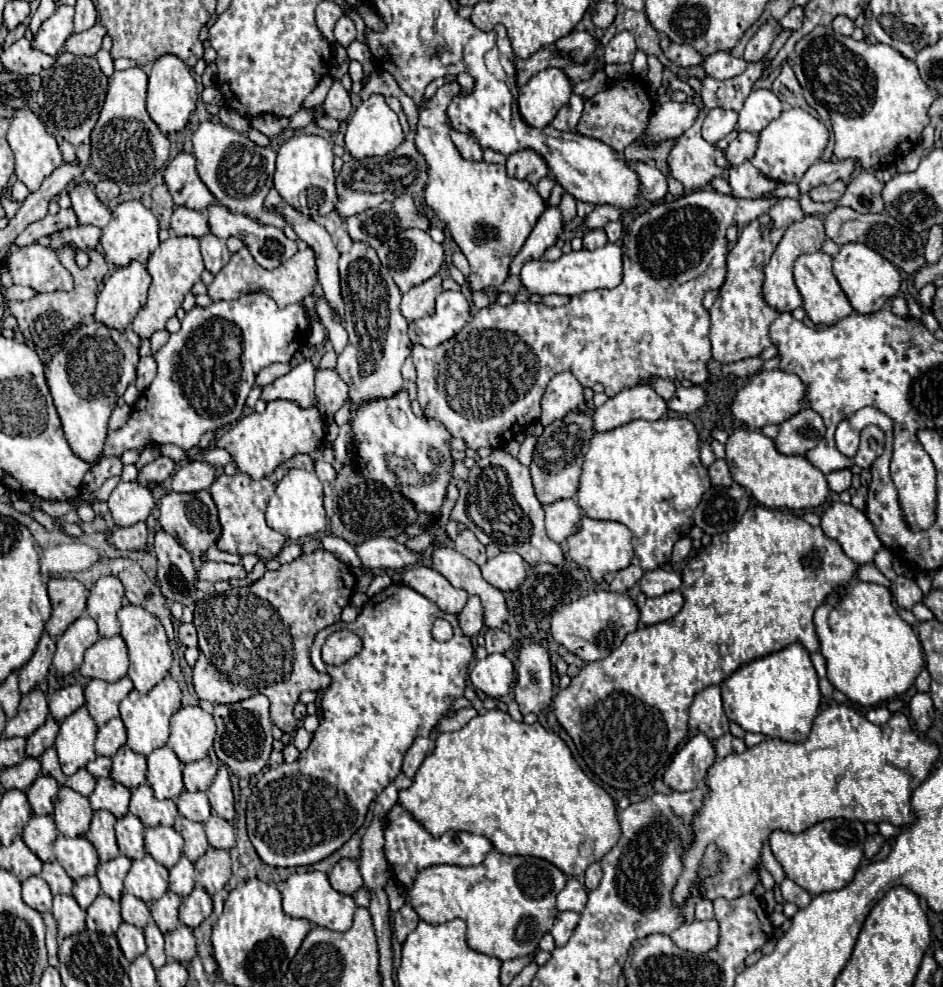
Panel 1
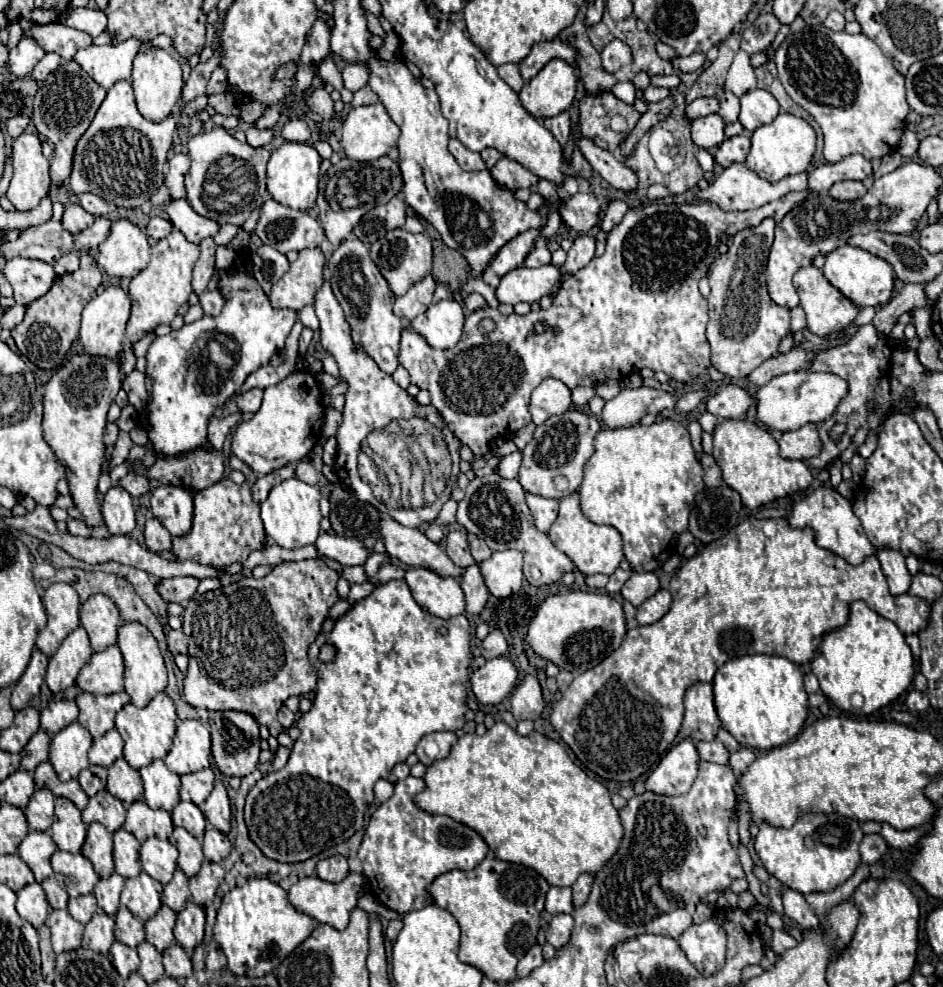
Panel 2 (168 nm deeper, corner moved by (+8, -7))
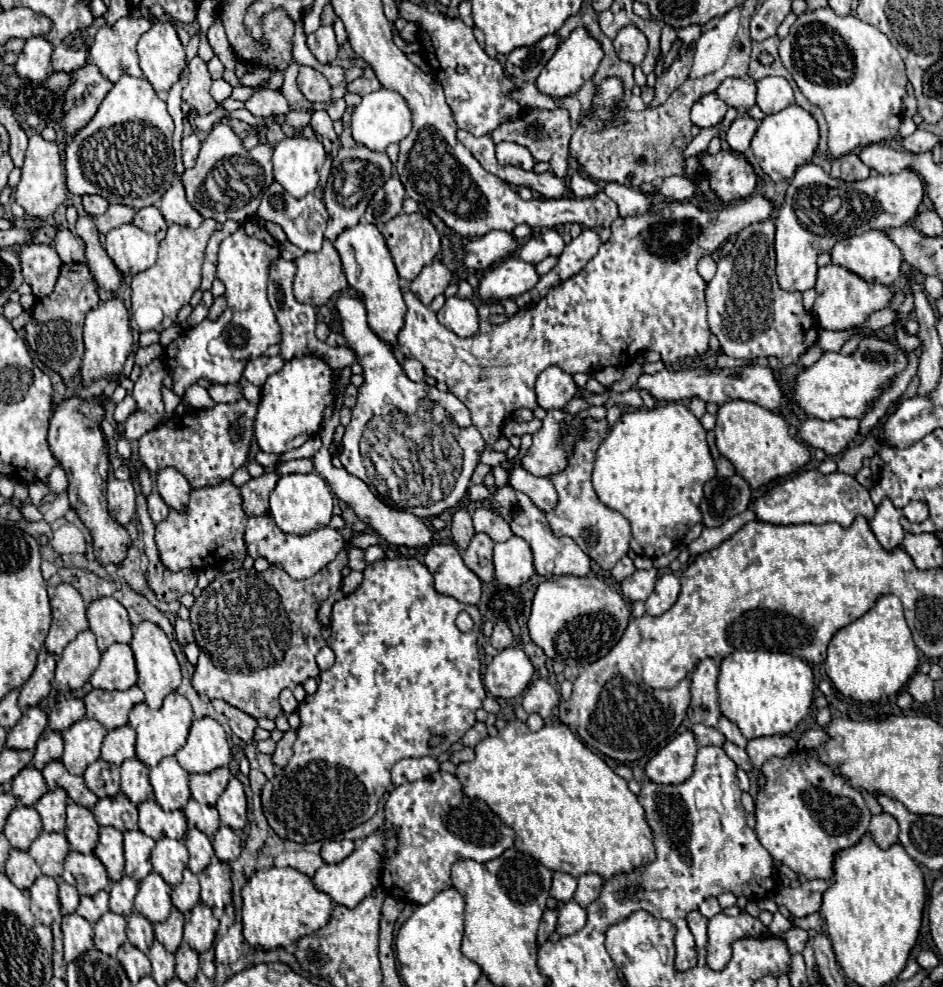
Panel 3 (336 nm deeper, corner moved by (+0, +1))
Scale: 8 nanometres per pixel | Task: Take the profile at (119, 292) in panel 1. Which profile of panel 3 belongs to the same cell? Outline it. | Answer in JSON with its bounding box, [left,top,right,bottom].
[82,299,132,385]

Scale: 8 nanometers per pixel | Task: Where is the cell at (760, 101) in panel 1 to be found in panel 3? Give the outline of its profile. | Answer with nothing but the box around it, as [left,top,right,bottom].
[756,77,794,115]

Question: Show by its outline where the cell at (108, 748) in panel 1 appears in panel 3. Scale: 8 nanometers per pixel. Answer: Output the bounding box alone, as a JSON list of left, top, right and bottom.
[102,725,136,765]

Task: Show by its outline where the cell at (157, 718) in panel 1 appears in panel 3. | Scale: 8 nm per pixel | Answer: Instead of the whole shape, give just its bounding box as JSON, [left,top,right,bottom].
[128,693,194,767]

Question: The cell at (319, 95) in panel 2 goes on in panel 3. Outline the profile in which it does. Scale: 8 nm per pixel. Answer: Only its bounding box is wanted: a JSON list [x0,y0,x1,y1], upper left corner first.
[298,65,332,103]

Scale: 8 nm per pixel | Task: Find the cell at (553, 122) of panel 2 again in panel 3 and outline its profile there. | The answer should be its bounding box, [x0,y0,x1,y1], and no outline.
[492,107,572,177]

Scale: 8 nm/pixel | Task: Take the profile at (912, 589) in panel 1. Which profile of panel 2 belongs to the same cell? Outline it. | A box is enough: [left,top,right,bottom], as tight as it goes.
[878,549,912,597]

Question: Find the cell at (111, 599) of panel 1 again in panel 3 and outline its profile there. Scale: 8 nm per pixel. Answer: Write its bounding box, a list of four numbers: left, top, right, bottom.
[86,597,132,651]

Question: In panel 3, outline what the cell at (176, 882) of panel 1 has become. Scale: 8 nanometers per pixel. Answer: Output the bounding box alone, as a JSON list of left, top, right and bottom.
[172,869,200,915]

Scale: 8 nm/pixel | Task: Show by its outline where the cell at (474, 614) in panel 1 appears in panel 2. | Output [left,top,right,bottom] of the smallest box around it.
[460,565,490,617]

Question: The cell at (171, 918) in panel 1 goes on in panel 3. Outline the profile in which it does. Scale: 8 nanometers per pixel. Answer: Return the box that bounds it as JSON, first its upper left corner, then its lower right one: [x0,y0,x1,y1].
[154,909,184,953]

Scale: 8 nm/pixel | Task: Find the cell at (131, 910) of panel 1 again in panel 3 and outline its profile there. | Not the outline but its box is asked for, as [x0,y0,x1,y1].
[126,913,154,953]

